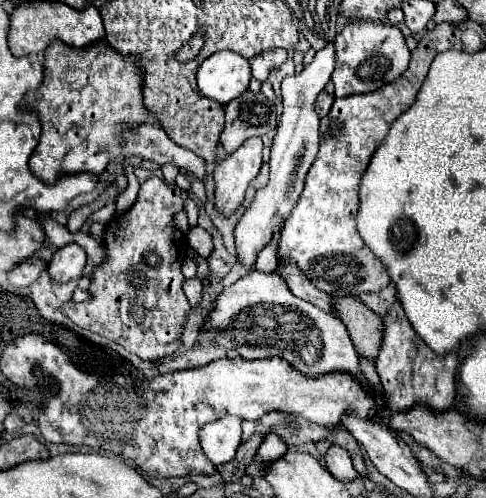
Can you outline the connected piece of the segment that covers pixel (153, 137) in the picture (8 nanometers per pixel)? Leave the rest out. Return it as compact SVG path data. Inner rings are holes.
M54 42L44 52L44 78L36 92L30 92L28 98L20 106L22 110L32 110L38 114L42 124L40 142L30 158L30 170L44 184L56 184L66 174L102 174L108 162L116 156L140 156L156 160L158 164L176 164L198 178L204 178L206 166L204 160L194 156L194 152L174 144L164 130L160 130L156 118L142 104L142 80L134 66L134 60L124 60L118 52L114 52L106 42L88 46L88 48L66 48L62 42Z

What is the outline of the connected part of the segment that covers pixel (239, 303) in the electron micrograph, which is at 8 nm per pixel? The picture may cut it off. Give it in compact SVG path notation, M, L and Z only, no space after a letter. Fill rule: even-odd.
M252 270L232 286L226 286L206 312L200 330L212 332L212 340L218 346L236 350L246 360L280 356L306 376L350 372L350 376L358 376L366 388L372 388L360 368L360 356L342 320L296 298L276 272L262 274Z

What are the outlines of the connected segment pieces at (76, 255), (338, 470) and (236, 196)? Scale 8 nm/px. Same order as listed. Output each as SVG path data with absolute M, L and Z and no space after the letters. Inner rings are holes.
M74 242L58 248L58 252L54 254L54 258L48 264L50 280L56 284L66 284L74 278L82 278L82 268L86 266L86 260L88 260L88 256L86 256L84 248Z
M330 446L324 460L326 460L328 472L338 480L354 480L358 476L358 472L352 468L348 450L342 446Z
M246 140L236 156L220 160L214 168L214 206L222 216L232 216L244 202L246 188L262 166L262 140Z

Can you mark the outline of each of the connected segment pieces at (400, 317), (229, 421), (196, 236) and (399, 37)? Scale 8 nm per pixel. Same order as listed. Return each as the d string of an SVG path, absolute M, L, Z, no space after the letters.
M398 302L388 310L388 316L384 316L384 326L386 332L380 354L376 358L376 370L386 394L388 408L392 412L406 412L418 404L424 404L432 412L446 412L456 396L456 386L454 386L454 376L458 366L456 354L450 352L448 356L440 356L432 352L414 332Z
M224 416L200 430L200 444L206 456L216 466L222 466L234 458L236 448L240 446L240 434L242 420L238 420L238 416Z
M194 226L186 232L186 242L198 256L208 258L208 254L212 252L212 236L200 226Z
M368 20L350 22L334 40L336 48L336 68L332 82L336 86L336 96L368 94L374 92L404 74L410 64L410 50L404 42L404 34L392 24L374 24Z

